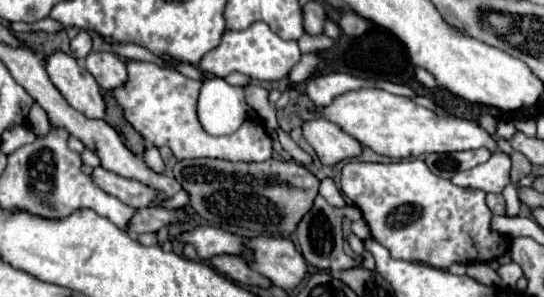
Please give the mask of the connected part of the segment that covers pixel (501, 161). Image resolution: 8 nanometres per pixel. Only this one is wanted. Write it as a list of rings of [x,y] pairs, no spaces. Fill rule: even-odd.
[[[496,152],[492,158],[472,170],[464,170],[452,178],[462,188],[478,188],[484,192],[502,192],[506,184],[510,184],[510,168],[512,160],[506,152]]]

